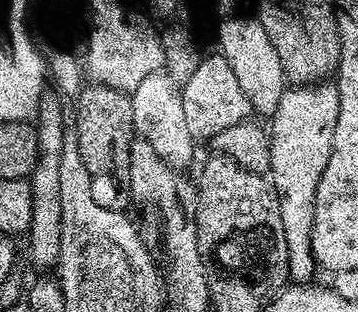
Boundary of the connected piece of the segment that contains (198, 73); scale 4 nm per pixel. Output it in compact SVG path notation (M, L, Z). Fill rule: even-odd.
M212 53L208 59L207 56L200 58L197 69L193 69L193 77L182 83L181 92L186 128L195 141L210 140L221 133L221 129L229 129L229 125L248 122L252 114L249 97L245 97L233 69L229 69L229 63L218 53Z

